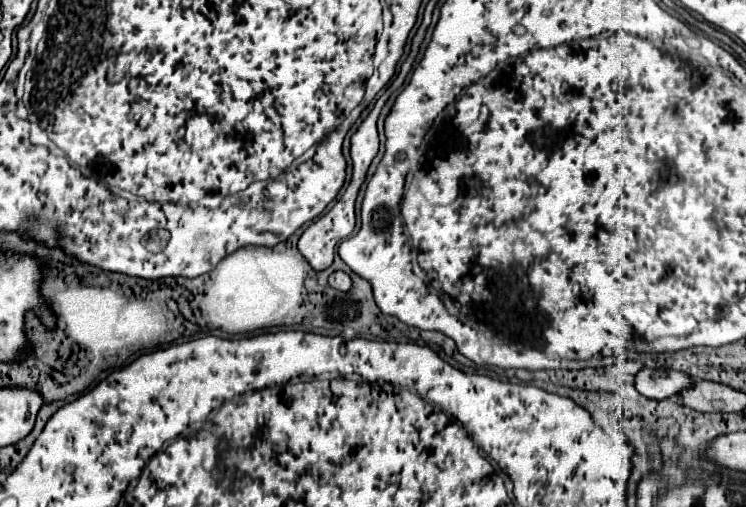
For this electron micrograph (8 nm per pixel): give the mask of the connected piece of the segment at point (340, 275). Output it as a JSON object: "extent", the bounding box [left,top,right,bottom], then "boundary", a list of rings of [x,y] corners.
{"extent":[329,272,351,292],"boundary":[[[333,272],[331,276],[329,276],[329,286],[331,288],[335,288],[335,290],[341,290],[341,292],[349,292],[351,290],[351,278],[349,278],[349,274],[345,274],[345,272]]]}

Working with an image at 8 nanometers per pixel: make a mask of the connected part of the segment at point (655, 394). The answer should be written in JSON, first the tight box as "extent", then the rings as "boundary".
{"extent":[635,368,693,400],"boundary":[[[643,368],[635,374],[635,388],[653,400],[675,398],[689,382],[693,382],[689,374],[669,368]]]}

